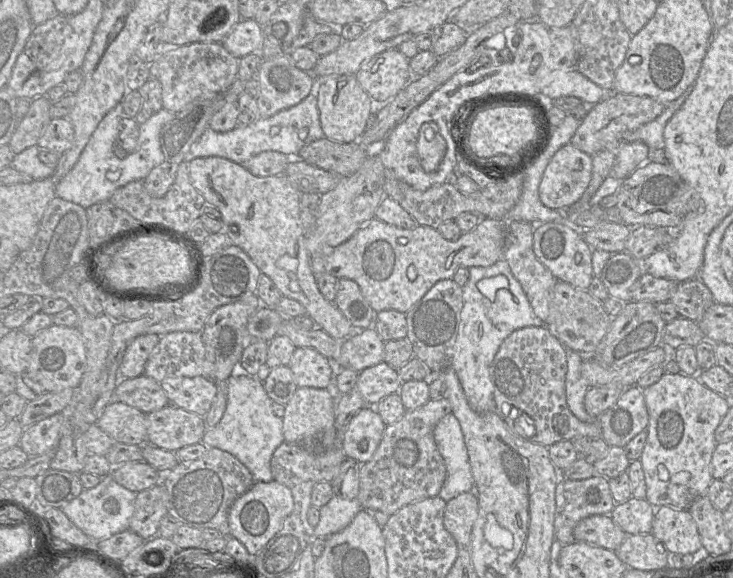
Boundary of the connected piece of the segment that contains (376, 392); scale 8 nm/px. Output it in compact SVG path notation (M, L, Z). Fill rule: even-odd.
M382 361L359 373L356 389L366 405L376 406L388 395L399 392L402 383L398 370Z

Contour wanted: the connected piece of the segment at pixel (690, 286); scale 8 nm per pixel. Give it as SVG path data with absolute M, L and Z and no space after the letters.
M699 277L679 283L669 301L676 307L679 317L693 321L701 319L704 312L715 303L711 291Z

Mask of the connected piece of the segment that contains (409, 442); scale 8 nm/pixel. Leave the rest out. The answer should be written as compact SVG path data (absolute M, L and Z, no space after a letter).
M446 397L430 399L419 408L406 409L404 415L397 422L386 425L381 442L374 455L368 462L360 465L357 500L364 510L381 511L391 516L406 505L439 496L447 471L434 439L434 428L444 416L451 412L451 403Z

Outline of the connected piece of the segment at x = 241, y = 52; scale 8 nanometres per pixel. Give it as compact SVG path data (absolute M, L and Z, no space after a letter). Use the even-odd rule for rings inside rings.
M241 19L222 44L238 59L251 53L259 53L263 44L263 27L254 19Z

